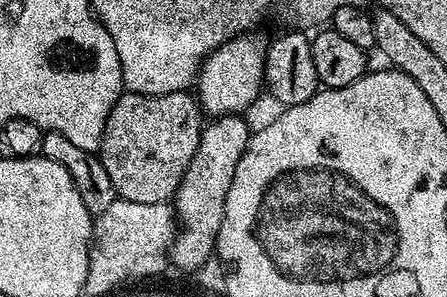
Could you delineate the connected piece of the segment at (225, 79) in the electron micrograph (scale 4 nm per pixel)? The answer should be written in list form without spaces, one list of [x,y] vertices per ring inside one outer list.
[[[253,33],[236,35],[201,60],[201,70],[195,80],[195,98],[206,116],[241,115],[263,95],[267,43],[255,36]]]

